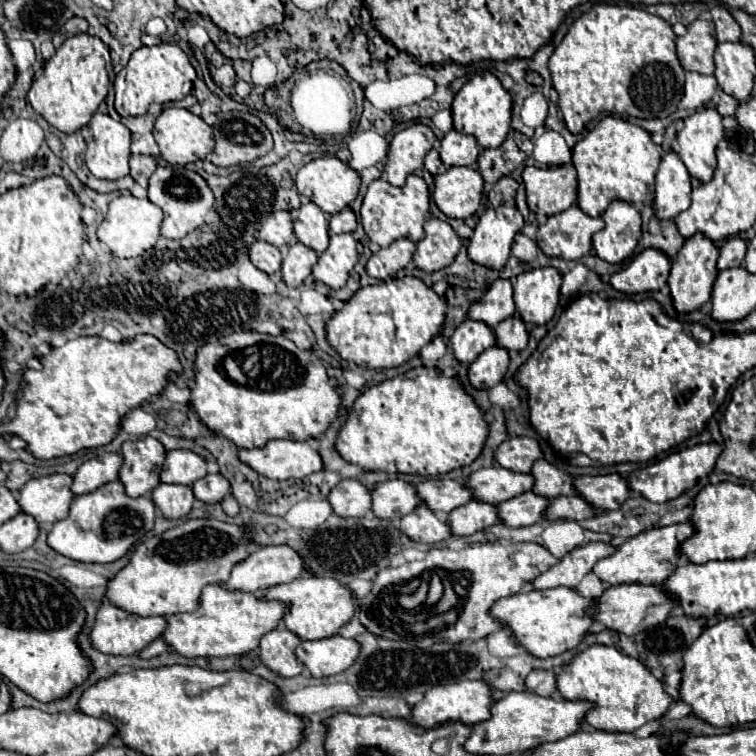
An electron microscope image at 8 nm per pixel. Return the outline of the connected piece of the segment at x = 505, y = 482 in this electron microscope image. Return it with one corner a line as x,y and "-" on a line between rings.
501,466
481,468
467,478
467,486
473,490
477,500
501,504
513,496
525,494
533,488
535,478
529,472
513,472

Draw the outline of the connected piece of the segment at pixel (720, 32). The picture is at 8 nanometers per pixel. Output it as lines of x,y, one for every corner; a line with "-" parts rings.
715,4
709,12
713,16
719,42
735,42
741,38
741,26
737,24
737,20
729,14
729,10
725,6

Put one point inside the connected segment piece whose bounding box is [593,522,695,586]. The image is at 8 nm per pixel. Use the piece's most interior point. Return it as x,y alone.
652,556

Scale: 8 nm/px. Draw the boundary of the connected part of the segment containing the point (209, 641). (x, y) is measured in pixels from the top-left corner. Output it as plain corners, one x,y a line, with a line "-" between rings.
207,584
201,594
201,604
197,612
167,616
167,630
163,638
173,646
175,652
193,658
213,658
213,656
241,656
255,650
261,638
275,630
285,616
287,606
279,600
263,600
253,592
227,590
219,584

